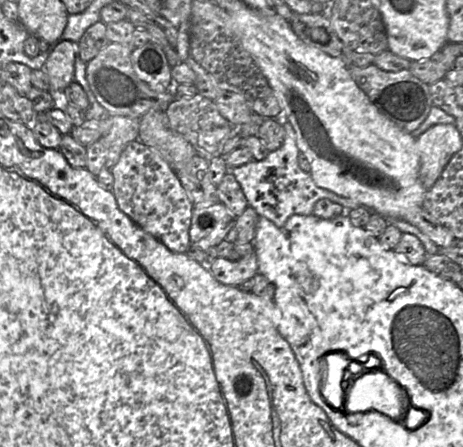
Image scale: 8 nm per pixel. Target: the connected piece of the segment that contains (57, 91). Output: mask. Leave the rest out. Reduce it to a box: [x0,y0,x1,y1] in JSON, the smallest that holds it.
[42,40,77,101]

